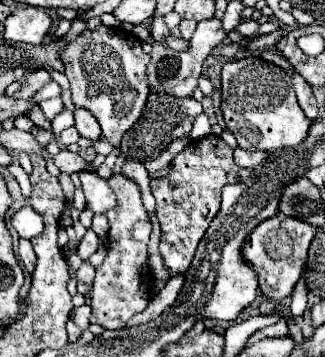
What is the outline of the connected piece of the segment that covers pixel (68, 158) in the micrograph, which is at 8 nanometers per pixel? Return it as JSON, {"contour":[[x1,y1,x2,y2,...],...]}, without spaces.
{"contour":[[62,150,60,154,54,156,54,163,61,172,66,174,74,174,74,172,82,172,82,170,88,170,88,172,96,172,96,168,102,164,102,156,94,160,94,164,90,166,90,162,86,162,80,154,74,154,70,150]]}

